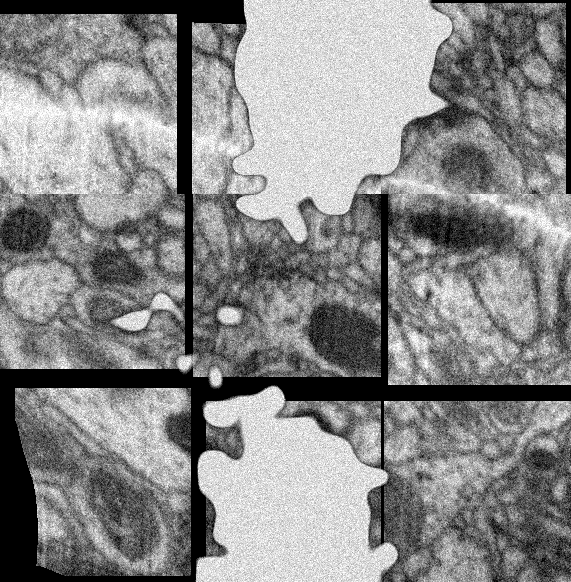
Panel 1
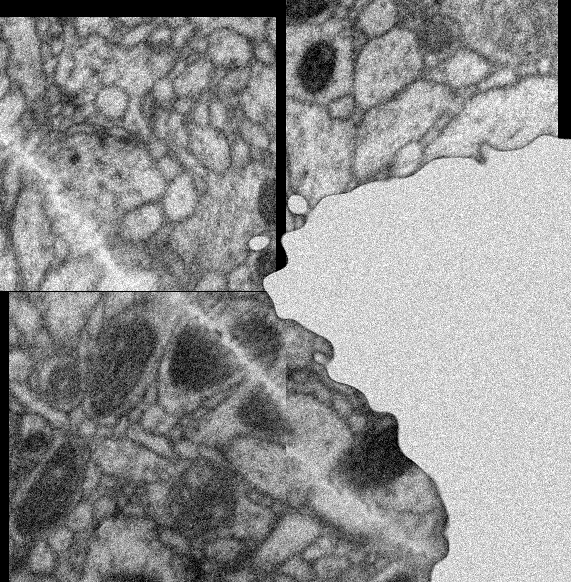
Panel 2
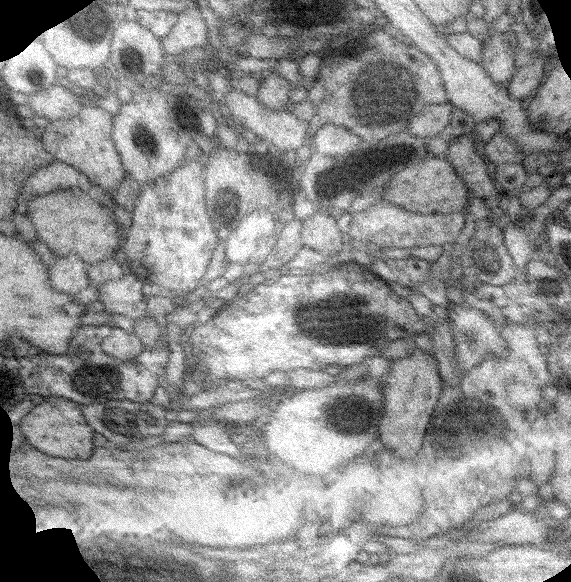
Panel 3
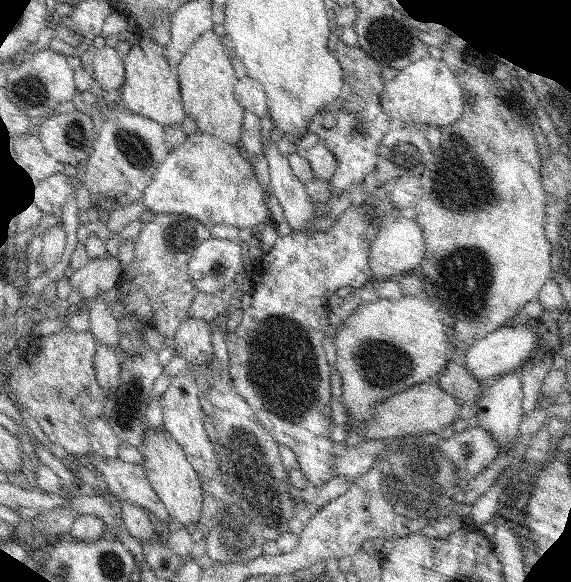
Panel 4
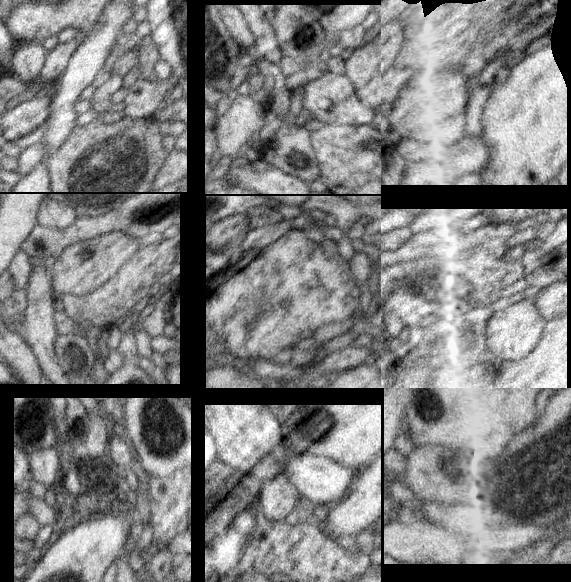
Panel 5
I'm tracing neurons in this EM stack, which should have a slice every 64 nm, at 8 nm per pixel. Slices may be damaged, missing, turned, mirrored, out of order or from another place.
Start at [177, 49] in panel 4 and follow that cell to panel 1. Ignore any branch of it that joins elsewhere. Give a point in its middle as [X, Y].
[107, 76]

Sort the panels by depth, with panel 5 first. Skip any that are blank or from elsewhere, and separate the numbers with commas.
5, 3, 1, 4, 2

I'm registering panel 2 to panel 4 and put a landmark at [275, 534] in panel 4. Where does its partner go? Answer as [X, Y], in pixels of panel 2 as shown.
[91, 414]

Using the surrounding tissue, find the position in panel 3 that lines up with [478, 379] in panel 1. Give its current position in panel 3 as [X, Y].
[457, 266]

